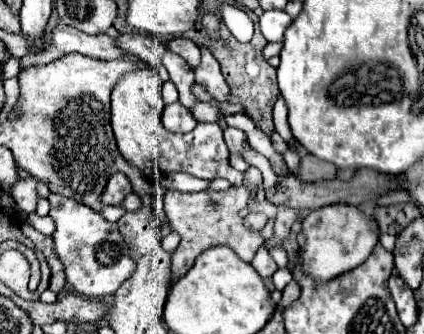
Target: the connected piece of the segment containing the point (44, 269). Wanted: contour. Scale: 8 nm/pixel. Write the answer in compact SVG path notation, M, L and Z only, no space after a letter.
M37 251L36 253L38 261L40 262L41 280L34 293L41 294L49 287L51 271L43 253L40 251Z

